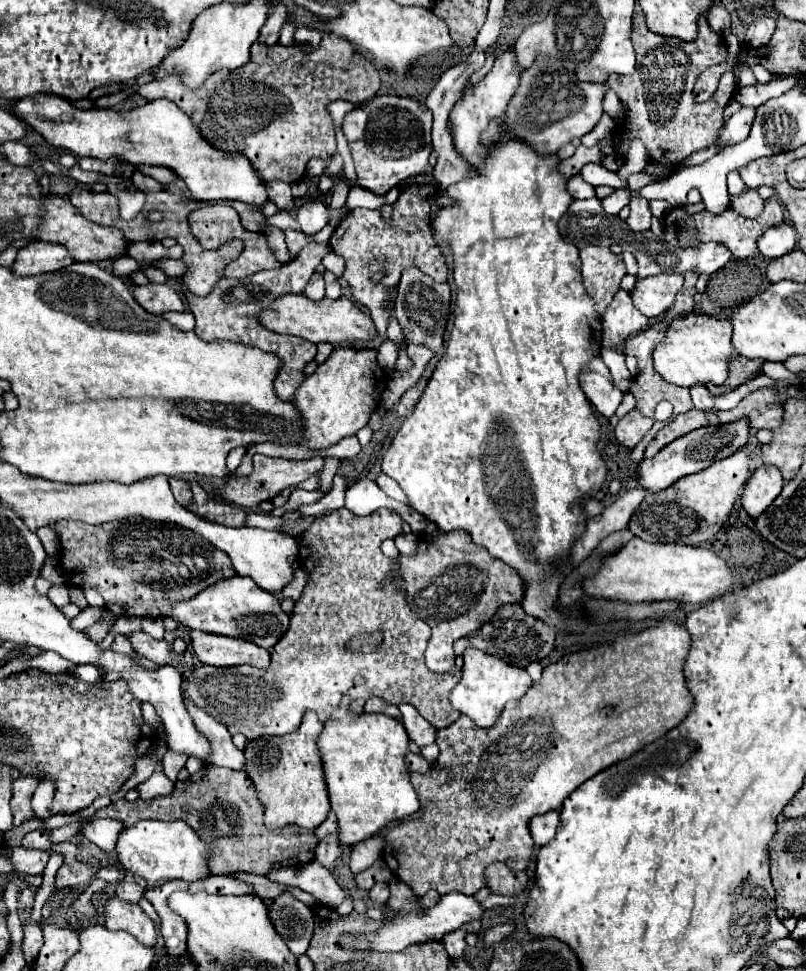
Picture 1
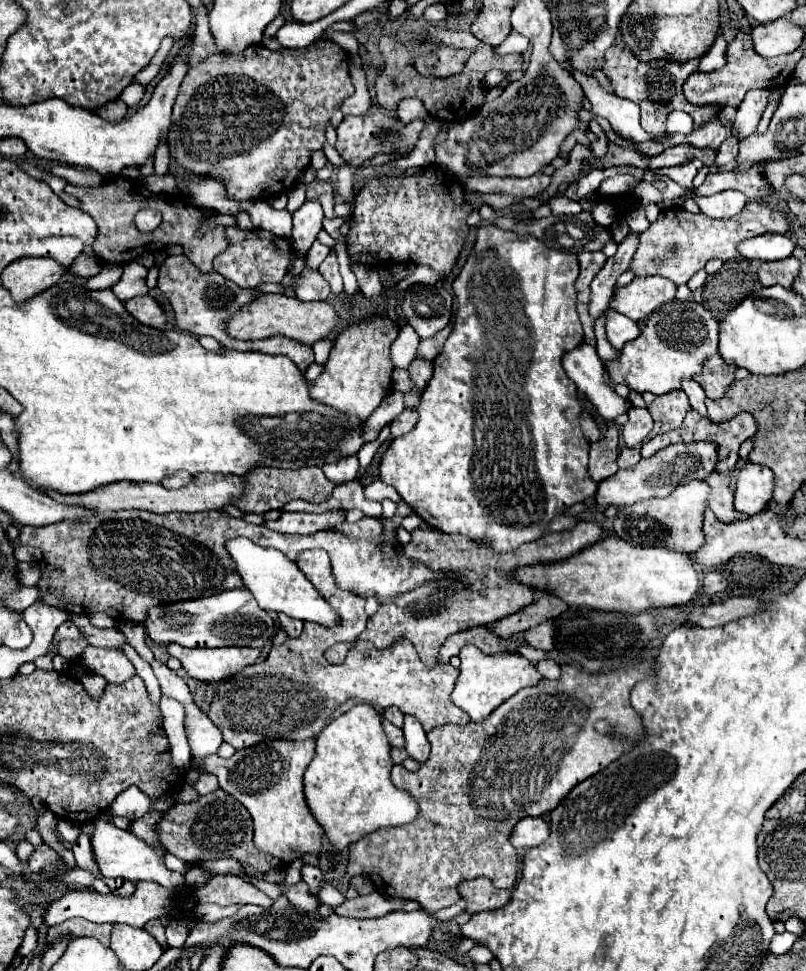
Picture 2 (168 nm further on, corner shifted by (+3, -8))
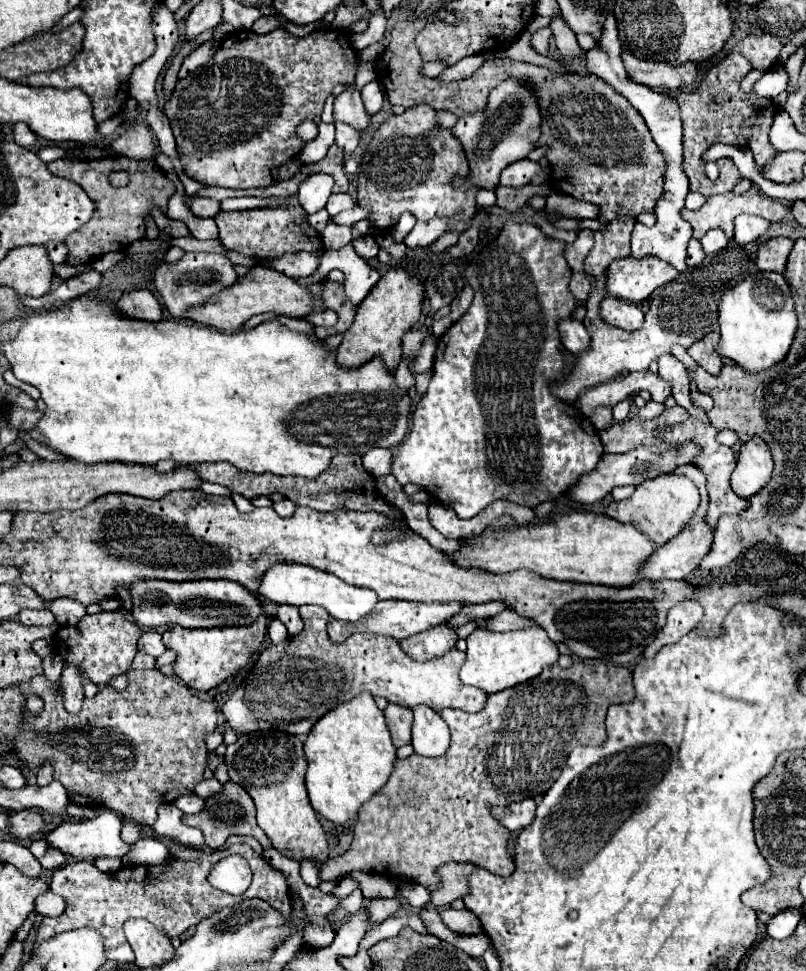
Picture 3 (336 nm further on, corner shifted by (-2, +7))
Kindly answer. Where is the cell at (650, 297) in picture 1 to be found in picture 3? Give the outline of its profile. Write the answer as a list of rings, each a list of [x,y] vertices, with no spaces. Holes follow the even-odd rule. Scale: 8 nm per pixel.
[[[628,256],[624,260],[612,262],[606,276],[606,288],[610,296],[616,296],[620,300],[624,298],[632,304],[640,304],[656,288],[672,282],[678,276],[678,272],[672,264],[656,256],[644,256],[644,260],[632,260]]]

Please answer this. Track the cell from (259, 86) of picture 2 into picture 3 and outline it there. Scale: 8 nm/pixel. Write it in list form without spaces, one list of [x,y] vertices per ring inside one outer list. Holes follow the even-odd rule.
[[[278,28],[270,34],[256,34],[252,30],[236,30],[236,34],[230,34],[228,38],[224,38],[216,50],[216,54],[202,66],[198,66],[192,74],[188,74],[186,78],[176,82],[176,90],[170,98],[170,102],[164,104],[164,114],[170,120],[174,138],[176,138],[176,148],[178,148],[178,156],[180,162],[186,170],[186,174],[194,180],[204,182],[206,186],[222,186],[222,188],[240,188],[240,190],[248,190],[248,188],[266,188],[272,182],[272,168],[280,168],[282,164],[286,164],[288,160],[296,158],[302,148],[304,148],[304,140],[296,134],[296,128],[306,122],[306,120],[318,120],[324,108],[326,98],[330,96],[330,92],[334,90],[334,86],[352,86],[354,84],[354,76],[356,76],[356,68],[358,68],[358,54],[352,46],[352,42],[336,28],[318,28],[308,36],[292,36],[288,30]]]

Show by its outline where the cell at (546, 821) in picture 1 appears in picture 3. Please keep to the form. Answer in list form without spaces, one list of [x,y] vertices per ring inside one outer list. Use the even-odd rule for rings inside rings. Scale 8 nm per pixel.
[[[528,798],[522,802],[510,804],[508,808],[494,808],[492,812],[496,812],[496,818],[500,820],[500,824],[504,824],[510,832],[520,832],[528,824],[532,824],[536,816],[536,802]]]

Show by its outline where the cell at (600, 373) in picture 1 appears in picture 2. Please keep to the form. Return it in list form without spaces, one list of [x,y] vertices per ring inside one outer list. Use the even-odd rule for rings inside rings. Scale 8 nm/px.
[[[581,343],[579,347],[567,351],[561,363],[569,379],[577,385],[577,389],[581,389],[587,395],[587,399],[597,407],[603,419],[613,421],[615,417],[631,409],[631,403],[619,397],[605,381],[603,361],[599,359],[595,347]]]

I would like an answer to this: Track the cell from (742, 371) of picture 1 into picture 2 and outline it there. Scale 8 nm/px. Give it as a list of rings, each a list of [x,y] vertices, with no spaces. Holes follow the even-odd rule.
[[[717,353],[703,363],[703,371],[695,375],[695,381],[705,389],[705,395],[711,399],[719,399],[725,395],[727,387],[735,381],[735,365],[727,365]]]

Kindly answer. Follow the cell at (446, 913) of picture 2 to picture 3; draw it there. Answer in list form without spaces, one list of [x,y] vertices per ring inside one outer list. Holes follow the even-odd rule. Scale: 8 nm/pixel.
[[[404,882],[400,886],[398,894],[402,898],[406,898],[408,904],[414,906],[414,908],[418,908],[418,910],[422,910],[424,906],[428,906],[428,902],[430,902],[430,892],[424,886],[416,884],[416,882]]]

